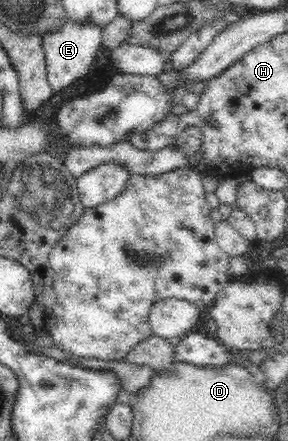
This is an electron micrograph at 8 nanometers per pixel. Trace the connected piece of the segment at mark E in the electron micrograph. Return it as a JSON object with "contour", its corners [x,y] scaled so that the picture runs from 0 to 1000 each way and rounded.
{"contour":[[[229,43],[194,73],[160,73],[146,91],[146,111],[160,125],[163,179],[188,209],[208,209],[257,190],[271,177],[299,172],[319,141],[354,102],[354,61],[313,52],[271,52]]]}

